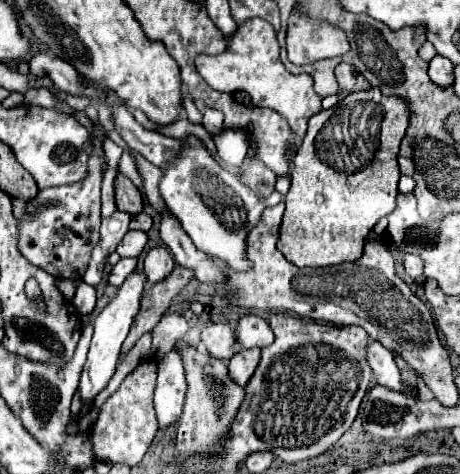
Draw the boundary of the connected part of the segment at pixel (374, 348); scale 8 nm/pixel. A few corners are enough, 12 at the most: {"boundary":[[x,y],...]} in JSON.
{"boundary":[[376,340],[366,360],[378,384],[410,398],[418,390],[402,380],[394,354]]}

